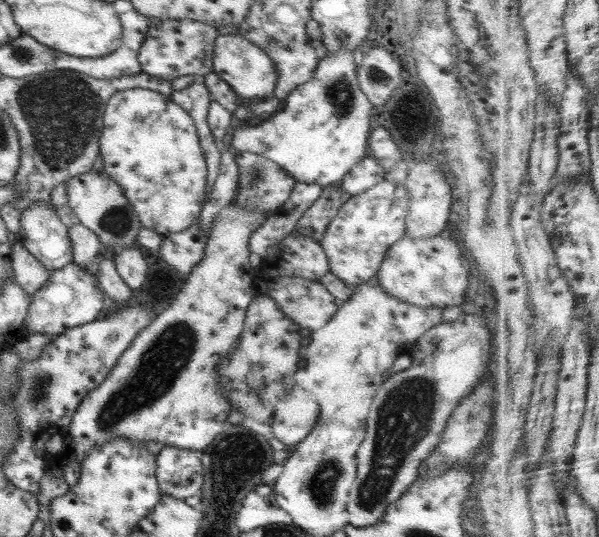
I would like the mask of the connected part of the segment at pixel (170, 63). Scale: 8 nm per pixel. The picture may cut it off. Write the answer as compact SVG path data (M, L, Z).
M169 18L165 21L151 21L147 36L137 55L142 71L168 81L187 74L197 74L202 79L205 74L213 72L214 40L219 34L217 30L207 23L189 19Z

